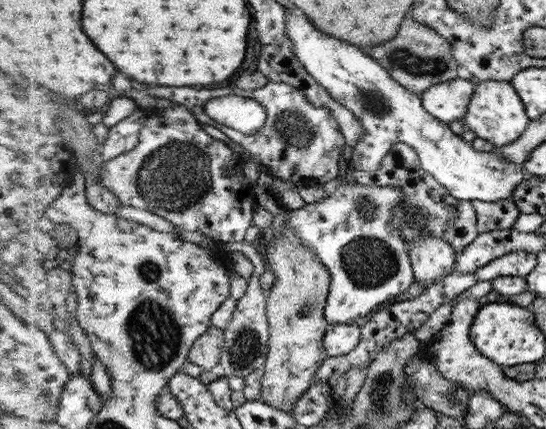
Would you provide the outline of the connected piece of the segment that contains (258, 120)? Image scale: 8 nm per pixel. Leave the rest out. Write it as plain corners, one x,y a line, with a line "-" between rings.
244,96
214,98
207,105
207,111
212,118
235,128
243,136
257,134
268,120
267,109
256,99

